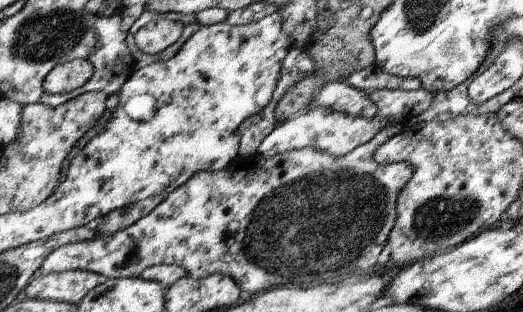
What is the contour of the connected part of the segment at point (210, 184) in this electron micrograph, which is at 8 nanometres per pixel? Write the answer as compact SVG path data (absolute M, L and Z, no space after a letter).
M396 122L395 125L388 126L381 130L380 133L377 133L367 144L359 145L351 153L344 154L343 157L334 157L324 150L309 147L276 154L267 158L257 152L248 159L229 164L221 170L195 173L184 185L169 193L161 201L161 204L158 204L147 216L140 218L131 226L112 235L99 235L88 241L79 241L58 248L45 261L40 274L50 275L51 273L72 270L86 270L105 275L108 279L133 278L139 277L150 266L172 265L176 262L186 270L186 274L191 278L204 279L215 273L229 275L237 283L241 291L247 290L247 292L256 296L257 292L261 292L261 290L267 291L273 287L285 286L285 284L297 284L297 287L301 284L301 287L307 288L313 286L313 280L331 280L331 278L335 280L337 274L343 276L343 274L351 274L351 272L367 272L371 266L377 264L377 256L381 254L381 250L383 250L383 246L387 242L387 236L389 236L397 220L396 202L399 193L403 192L404 186L412 180L414 173L412 163L399 161L398 163L382 165L373 159L373 155L379 145L407 127L409 127L408 122Z

